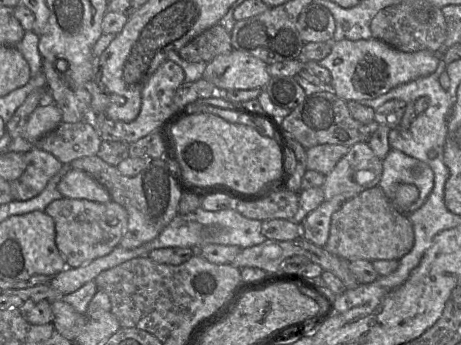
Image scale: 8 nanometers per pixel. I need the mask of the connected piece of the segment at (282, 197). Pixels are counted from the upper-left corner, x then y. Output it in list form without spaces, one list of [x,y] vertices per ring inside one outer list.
[[[288,188],[274,193],[258,202],[239,202],[234,200],[234,209],[249,219],[259,221],[272,219],[293,220],[299,206],[299,193]]]

